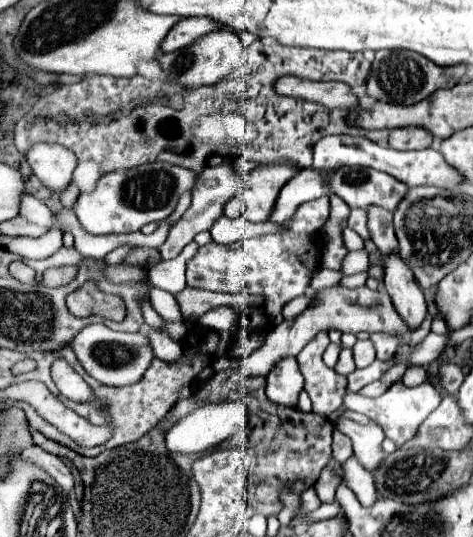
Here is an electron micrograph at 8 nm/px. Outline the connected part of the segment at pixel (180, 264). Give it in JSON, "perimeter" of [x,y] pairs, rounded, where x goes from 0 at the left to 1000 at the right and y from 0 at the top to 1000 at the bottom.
{"perimeter":[[[406,449],[372,482],[364,486],[338,486],[330,497],[326,497],[326,531],[364,546],[364,549],[376,549],[389,534],[393,534],[393,490],[410,479],[419,456]]]}

